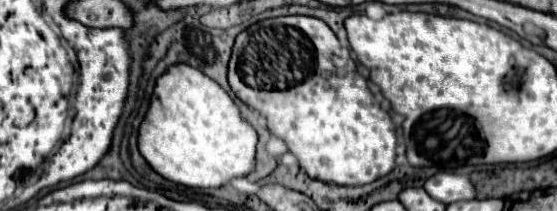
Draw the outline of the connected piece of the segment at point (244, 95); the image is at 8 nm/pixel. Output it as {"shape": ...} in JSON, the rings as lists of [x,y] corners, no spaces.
{"shape":[[[283,16],[251,24],[235,38],[227,80],[235,96],[267,120],[269,132],[287,144],[309,178],[341,186],[363,186],[393,170],[397,136],[391,116],[381,110],[367,88],[367,80],[357,72],[349,50],[339,44],[323,20],[313,16]]]}

